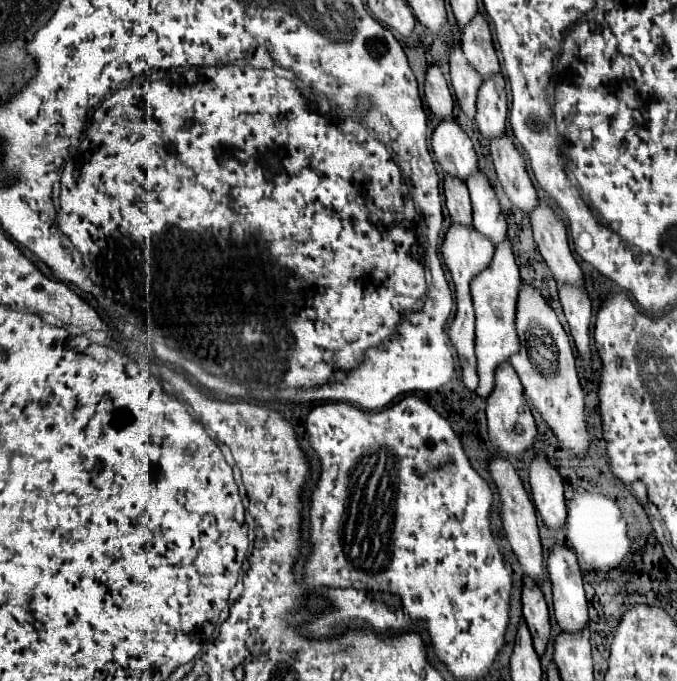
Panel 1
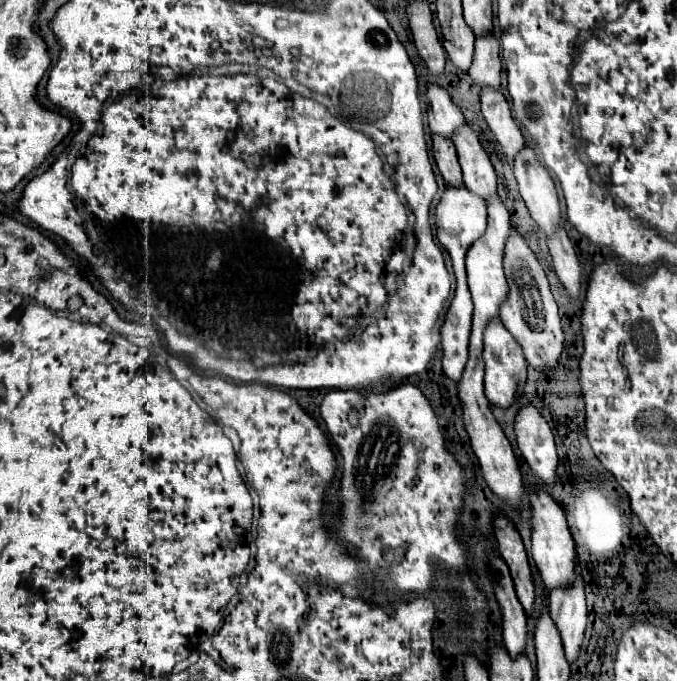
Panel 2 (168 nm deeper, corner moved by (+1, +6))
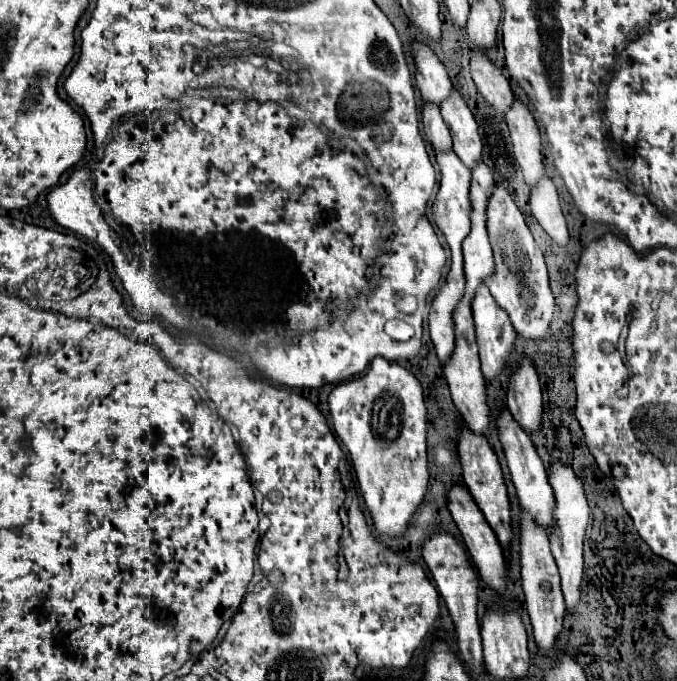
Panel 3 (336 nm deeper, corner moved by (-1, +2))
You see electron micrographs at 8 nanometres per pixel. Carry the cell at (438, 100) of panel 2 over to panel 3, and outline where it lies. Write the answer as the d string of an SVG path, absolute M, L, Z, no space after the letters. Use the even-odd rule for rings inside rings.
M423 43L413 45L413 57L415 57L415 81L423 101L441 107L441 103L453 91L453 85L443 63L437 59L431 47Z

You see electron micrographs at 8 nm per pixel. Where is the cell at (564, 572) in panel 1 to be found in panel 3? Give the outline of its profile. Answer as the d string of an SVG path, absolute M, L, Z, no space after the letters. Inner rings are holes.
M507 409L501 413L501 417L497 421L497 429L499 429L499 439L501 439L501 445L503 445L507 463L509 463L511 479L517 489L521 509L527 511L533 517L535 525L539 525L551 537L551 533L555 533L555 517L553 517L555 493L553 493L553 487L549 485L543 461L537 455L533 441L527 437L527 433L523 433L523 429L519 429L519 425L515 425L515 419L511 417L511 413Z

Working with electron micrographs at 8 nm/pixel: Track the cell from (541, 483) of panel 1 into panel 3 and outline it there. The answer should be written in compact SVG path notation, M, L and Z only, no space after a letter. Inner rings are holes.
M523 357L521 369L513 373L509 379L507 409L529 435L539 433L543 417L543 399L541 399L539 377L527 357Z

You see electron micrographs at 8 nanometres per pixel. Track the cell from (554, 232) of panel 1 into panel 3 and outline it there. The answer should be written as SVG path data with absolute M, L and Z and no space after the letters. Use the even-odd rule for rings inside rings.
M515 99L511 113L507 113L507 125L513 141L513 153L521 165L525 183L529 189L535 189L545 177L543 157L541 157L541 135L531 111Z

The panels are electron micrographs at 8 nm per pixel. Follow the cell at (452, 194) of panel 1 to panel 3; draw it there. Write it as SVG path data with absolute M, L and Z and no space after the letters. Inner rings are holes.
M425 105L423 107L423 131L427 141L433 145L435 151L439 153L449 153L453 149L449 129L435 105Z

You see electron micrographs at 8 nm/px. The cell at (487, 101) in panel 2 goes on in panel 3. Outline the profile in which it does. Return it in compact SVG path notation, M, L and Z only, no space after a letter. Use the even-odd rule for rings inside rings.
M475 51L471 55L471 75L483 99L493 107L499 117L505 119L505 113L507 109L511 109L515 99L505 75L487 57L479 57L479 53Z

